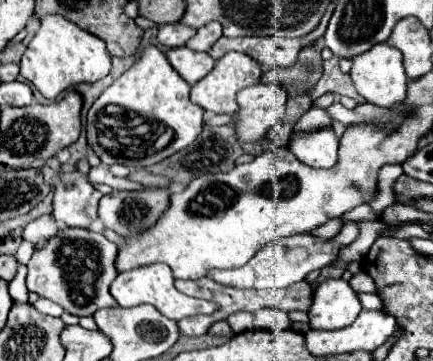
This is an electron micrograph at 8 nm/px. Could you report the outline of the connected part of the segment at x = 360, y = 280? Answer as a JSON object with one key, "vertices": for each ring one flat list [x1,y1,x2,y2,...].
{"vertices":[[359,272,351,278,349,282,353,286,355,292,371,292,371,294,377,294,377,286,373,282,373,278,367,274,367,272]]}

